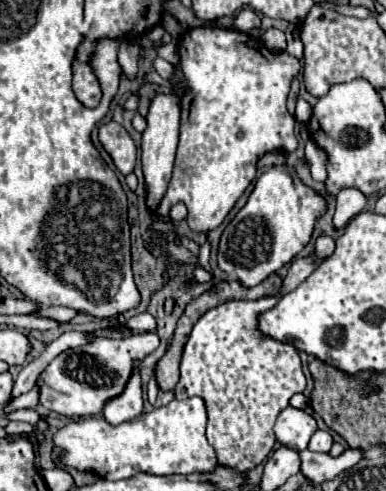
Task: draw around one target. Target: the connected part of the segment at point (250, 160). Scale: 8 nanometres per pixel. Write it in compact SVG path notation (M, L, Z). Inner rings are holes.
M221 27L191 29L179 43L179 57L187 77L187 91L181 97L181 137L171 177L171 205L183 201L189 209L187 223L193 231L213 231L221 225L237 199L255 179L257 161L269 151L283 149L291 153L297 149L295 117L287 111L287 95L291 83L299 77L301 61L287 51L271 51L261 39L249 33L237 33Z

